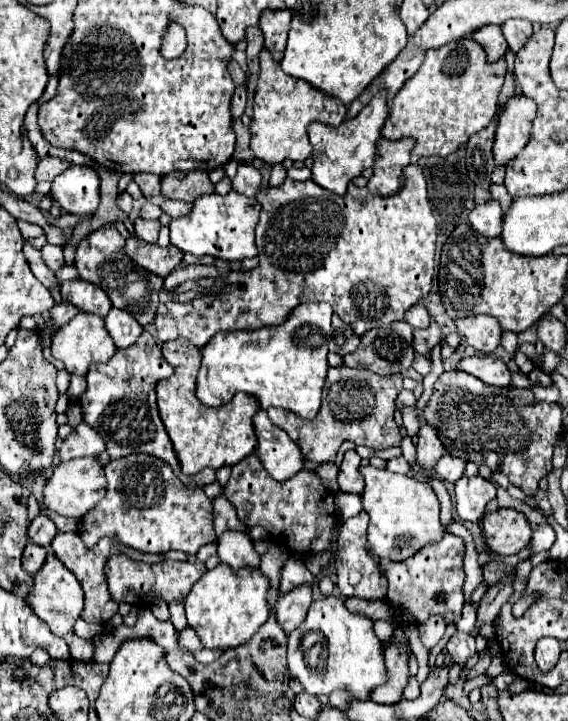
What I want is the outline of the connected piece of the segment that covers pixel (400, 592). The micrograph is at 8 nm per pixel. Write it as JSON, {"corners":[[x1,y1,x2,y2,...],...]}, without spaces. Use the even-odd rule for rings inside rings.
{"corners":[[447,533,441,541,437,541,433,545,425,545,425,549,421,549,421,553,415,553,413,557,405,559,401,563,381,559,381,571,385,573,385,577,389,581,387,601,393,607,407,607,409,613,417,621,429,619,433,615,441,615,451,623,459,621,461,607,465,603,463,555,465,555,463,539]]}

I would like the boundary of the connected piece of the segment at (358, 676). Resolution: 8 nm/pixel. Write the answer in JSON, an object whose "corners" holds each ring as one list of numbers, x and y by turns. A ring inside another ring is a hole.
{"corners":[[323,597,323,599,313,601,305,623,287,635,287,639,289,639,287,663,289,663,289,671,293,677,295,677,295,665,297,665,297,669,299,667,309,669,305,663,303,641,305,641,305,635,309,635,311,631,317,631,319,637,323,637,327,643,327,669,325,669,323,677,297,677,301,681,301,685,305,687,305,691,321,697,321,695,329,695,337,689,345,689,345,691,353,693,355,699,369,701,369,693,377,685,383,685,387,679,385,661,383,661,383,643,379,641,379,637,373,631,373,621,365,613,349,611,343,605,343,601,337,597]]}

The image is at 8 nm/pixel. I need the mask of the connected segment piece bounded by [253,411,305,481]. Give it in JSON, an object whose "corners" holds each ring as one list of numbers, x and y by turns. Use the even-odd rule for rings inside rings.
{"corners":[[265,411,257,413,253,425,259,441,255,453,259,455,263,467,271,473,271,477,285,481,297,475,305,465,305,457,301,457,301,449,293,445,291,437,287,437,283,429,277,429,277,425,269,421]]}

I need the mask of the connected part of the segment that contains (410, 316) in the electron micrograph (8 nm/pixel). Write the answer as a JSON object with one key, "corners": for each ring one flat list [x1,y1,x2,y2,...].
{"corners":[[417,303,413,305,411,309,405,311,405,321,411,325,411,327,419,327,419,329,425,329,429,325,429,313,425,309,423,303]]}

